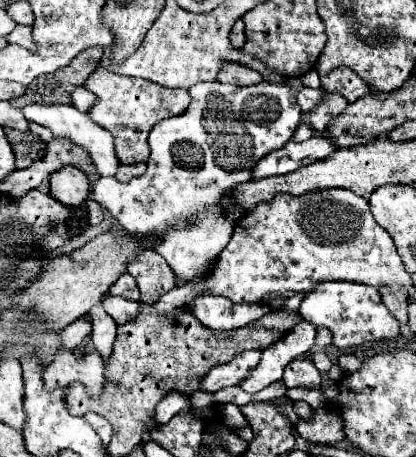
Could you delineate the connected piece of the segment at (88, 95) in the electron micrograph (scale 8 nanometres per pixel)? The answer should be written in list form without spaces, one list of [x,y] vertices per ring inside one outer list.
[[[287,79],[285,83],[273,83],[273,81],[261,81],[261,83],[255,83],[255,85],[249,85],[249,87],[235,87],[235,85],[223,85],[223,83],[219,83],[219,81],[213,81],[213,83],[197,83],[197,85],[193,85],[191,87],[191,103],[189,103],[189,107],[187,107],[187,111],[185,113],[181,113],[181,115],[177,115],[177,117],[171,117],[171,119],[165,119],[165,121],[159,121],[153,129],[151,129],[151,135],[149,135],[149,147],[151,147],[151,157],[149,157],[149,161],[147,161],[147,171],[139,177],[139,179],[133,179],[133,181],[129,181],[129,183],[119,183],[117,179],[115,179],[115,173],[117,173],[117,155],[115,155],[115,141],[113,141],[113,135],[111,133],[107,133],[107,129],[103,129],[101,125],[95,125],[95,121],[93,119],[89,119],[89,115],[87,115],[87,111],[91,111],[95,105],[95,101],[97,101],[97,97],[85,87],[85,85],[81,85],[81,87],[77,87],[77,91],[73,93],[73,105],[27,105],[24,107],[22,111],[25,111],[25,119],[27,121],[35,121],[35,123],[39,123],[39,125],[43,125],[43,127],[47,127],[51,133],[53,133],[53,137],[63,137],[63,139],[71,139],[75,145],[79,145],[79,147],[83,147],[87,153],[89,153],[89,157],[91,157],[91,161],[93,161],[93,165],[99,169],[99,173],[103,175],[95,185],[93,185],[93,191],[91,191],[91,199],[95,199],[97,203],[101,203],[117,221],[119,221],[119,225],[133,237],[133,239],[137,239],[137,241],[143,241],[147,247],[151,247],[153,251],[159,251],[159,255],[163,255],[165,259],[167,259],[167,263],[171,265],[171,269],[175,271],[175,275],[179,275],[181,279],[203,279],[203,277],[207,277],[209,275],[209,271],[211,271],[211,265],[215,263],[215,259],[217,259],[217,255],[219,255],[219,251],[229,243],[229,239],[231,239],[231,233],[233,233],[233,227],[235,227],[235,217],[237,217],[237,211],[231,211],[231,205],[229,205],[229,211],[227,211],[227,205],[223,205],[223,195],[229,195],[229,193],[233,193],[233,191],[237,191],[235,187],[239,187],[239,185],[243,185],[243,183],[247,183],[247,181],[251,181],[251,173],[253,173],[253,165],[257,165],[257,161],[259,159],[263,159],[265,155],[269,155],[271,151],[277,151],[277,149],[281,149],[287,141],[291,141],[291,137],[295,135],[295,129],[297,129],[297,125],[299,125],[299,121],[301,121],[301,107],[299,107],[299,103],[297,103],[297,93],[303,89],[303,83],[301,83],[301,79]]]

